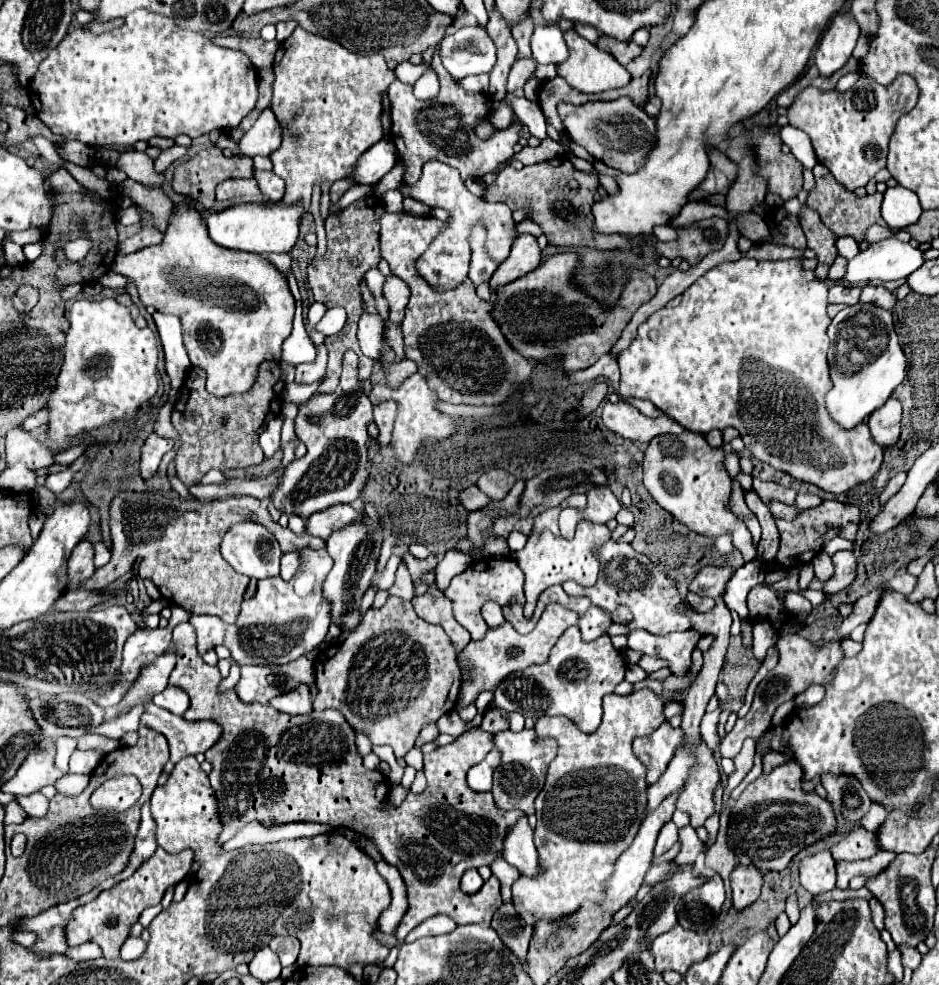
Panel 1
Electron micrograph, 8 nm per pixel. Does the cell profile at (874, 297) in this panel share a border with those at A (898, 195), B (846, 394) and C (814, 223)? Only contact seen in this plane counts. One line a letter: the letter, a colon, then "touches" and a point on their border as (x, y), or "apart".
A: apart
B: touches (875, 305)
C: apart

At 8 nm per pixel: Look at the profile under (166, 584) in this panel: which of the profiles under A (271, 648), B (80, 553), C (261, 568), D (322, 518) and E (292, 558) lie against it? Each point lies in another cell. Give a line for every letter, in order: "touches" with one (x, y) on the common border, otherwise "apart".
A: touches (220, 617)
B: touches (87, 578)
C: touches (229, 528)
D: touches (315, 536)
E: touches (291, 551)

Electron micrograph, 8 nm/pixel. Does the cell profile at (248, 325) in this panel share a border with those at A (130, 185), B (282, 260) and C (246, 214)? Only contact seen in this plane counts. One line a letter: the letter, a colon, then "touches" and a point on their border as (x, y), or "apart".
A: touches (170, 219)
B: touches (274, 265)
C: touches (226, 247)

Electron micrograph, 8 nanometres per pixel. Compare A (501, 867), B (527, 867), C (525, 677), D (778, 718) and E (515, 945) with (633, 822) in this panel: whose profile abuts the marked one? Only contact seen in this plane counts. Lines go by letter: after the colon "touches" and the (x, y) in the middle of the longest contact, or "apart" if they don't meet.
A: touches (511, 888)
B: touches (539, 860)
C: touches (574, 723)
D: apart
E: touches (519, 916)

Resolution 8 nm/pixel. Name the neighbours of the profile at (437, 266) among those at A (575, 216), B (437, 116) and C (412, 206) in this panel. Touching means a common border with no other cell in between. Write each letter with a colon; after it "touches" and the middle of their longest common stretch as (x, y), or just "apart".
A: touches (500, 201)
B: touches (443, 163)
C: touches (420, 202)

